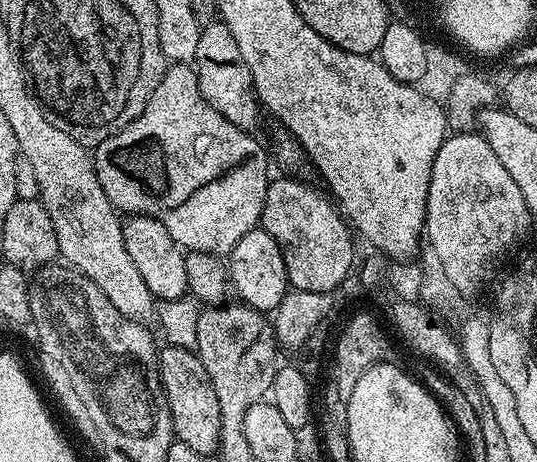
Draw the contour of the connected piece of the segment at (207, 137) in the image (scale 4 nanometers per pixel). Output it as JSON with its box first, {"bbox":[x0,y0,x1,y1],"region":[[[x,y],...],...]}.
{"bbox":[93,63,262,257],"region":[[[171,63],[160,78],[156,90],[152,90],[152,98],[148,98],[140,115],[93,149],[94,173],[108,202],[112,202],[112,206],[119,213],[150,216],[153,220],[159,220],[168,230],[168,234],[172,234],[178,247],[187,253],[207,252],[213,256],[225,257],[236,246],[236,242],[244,238],[244,234],[259,227],[262,212],[226,212],[226,220],[222,212],[212,212],[216,216],[220,214],[220,218],[216,218],[216,224],[212,224],[210,234],[206,234],[206,230],[198,230],[198,212],[154,212],[154,210],[178,204],[184,196],[193,191],[193,188],[198,187],[198,184],[205,183],[210,176],[225,168],[226,164],[234,163],[239,156],[252,150],[250,135],[249,131],[232,126],[228,118],[224,118],[219,112],[212,110],[212,106],[208,106],[208,102],[200,94],[198,76],[189,63]]]}

